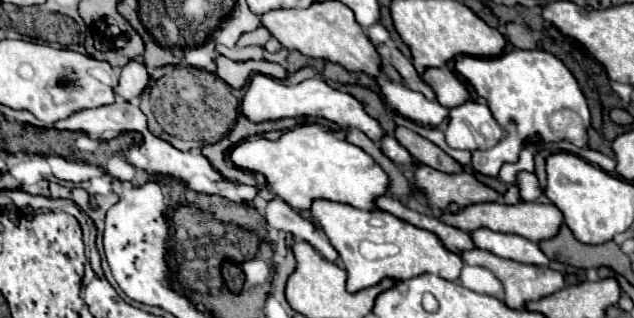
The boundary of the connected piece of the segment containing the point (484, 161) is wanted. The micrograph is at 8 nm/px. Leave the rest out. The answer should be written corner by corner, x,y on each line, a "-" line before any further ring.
514,49
510,53
502,53
498,57
488,57
488,59
464,55
456,59
454,69
460,77
464,77
474,87
474,91
480,97
488,101
492,115
496,107
494,118
506,131
505,138
493,148
472,153
472,169
482,175
498,177
502,165
518,161
522,139
534,133
540,135
540,143
560,141
558,135
550,129
550,117
560,109
568,109
576,113
582,119
584,129
590,127
590,111
574,75
552,53
540,49
536,51

